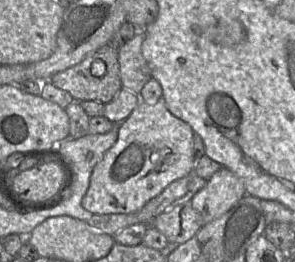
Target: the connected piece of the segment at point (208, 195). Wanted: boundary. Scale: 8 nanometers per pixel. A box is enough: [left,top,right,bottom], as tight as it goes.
[191,166,246,225]

